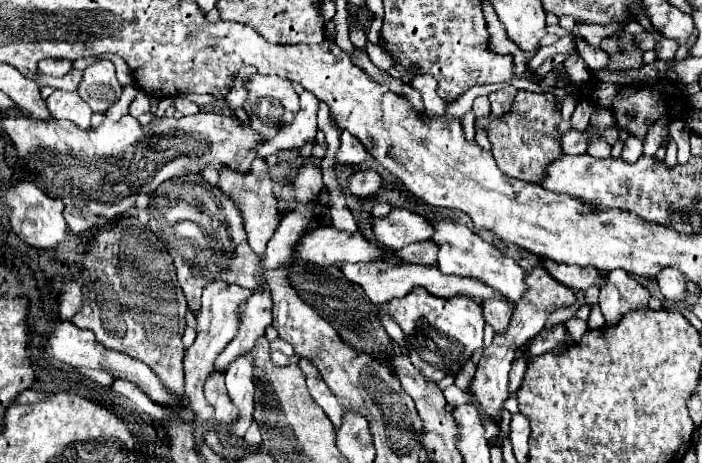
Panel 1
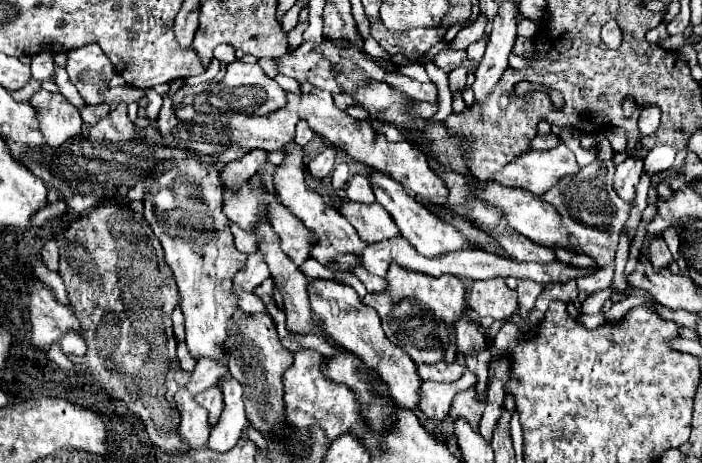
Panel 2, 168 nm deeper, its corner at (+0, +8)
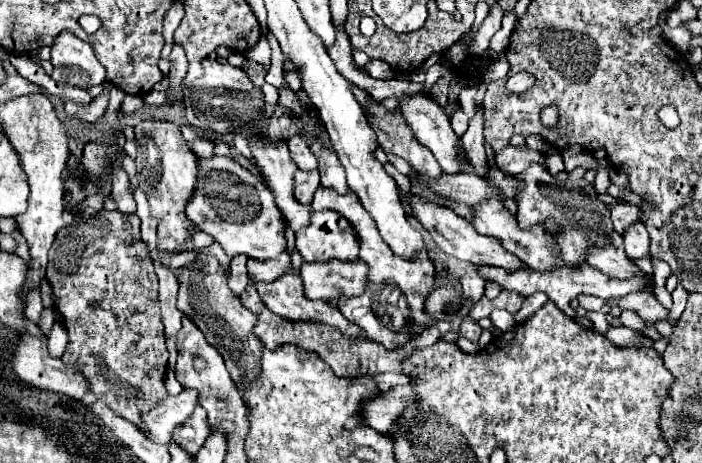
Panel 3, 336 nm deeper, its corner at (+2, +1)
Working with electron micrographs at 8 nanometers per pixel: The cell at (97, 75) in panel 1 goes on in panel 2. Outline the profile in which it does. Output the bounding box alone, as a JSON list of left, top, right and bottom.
[65,43,117,105]

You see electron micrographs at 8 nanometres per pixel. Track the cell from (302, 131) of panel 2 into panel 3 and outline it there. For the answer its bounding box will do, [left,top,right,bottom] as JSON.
[287,136,317,170]

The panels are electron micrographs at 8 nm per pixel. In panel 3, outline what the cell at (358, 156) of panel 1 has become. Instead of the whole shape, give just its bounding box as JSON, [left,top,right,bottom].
[295,170,319,204]

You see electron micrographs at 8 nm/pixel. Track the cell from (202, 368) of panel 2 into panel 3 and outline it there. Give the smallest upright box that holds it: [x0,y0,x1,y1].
[143,388,199,444]

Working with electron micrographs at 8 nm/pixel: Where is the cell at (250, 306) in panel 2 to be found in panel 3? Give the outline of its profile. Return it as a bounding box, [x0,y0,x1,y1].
[187,156,287,260]

